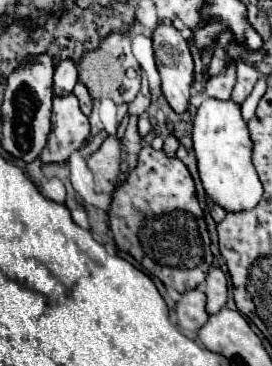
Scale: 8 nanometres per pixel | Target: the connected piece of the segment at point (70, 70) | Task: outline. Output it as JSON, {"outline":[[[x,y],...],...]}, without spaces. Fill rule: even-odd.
{"outline":[[[63,60],[53,74],[53,94],[69,96],[77,84],[77,66],[71,60]]]}

